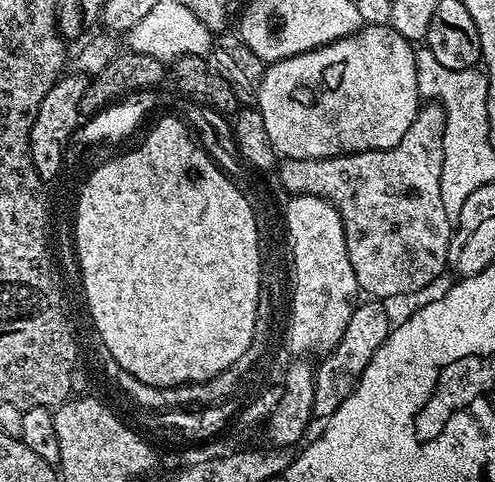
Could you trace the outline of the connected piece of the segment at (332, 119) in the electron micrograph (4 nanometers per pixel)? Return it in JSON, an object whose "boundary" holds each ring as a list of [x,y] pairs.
{"boundary":[[[368,25],[360,28],[359,32],[351,37],[342,37],[339,41],[331,41],[319,49],[308,53],[298,53],[296,57],[286,57],[284,61],[268,64],[263,70],[263,78],[259,84],[257,108],[261,119],[265,119],[265,131],[269,131],[269,139],[273,143],[276,154],[283,159],[308,161],[322,157],[342,157],[352,153],[363,153],[366,149],[392,149],[394,145],[401,143],[401,135],[409,131],[409,123],[413,123],[413,119],[419,114],[421,108],[415,52],[412,42],[406,41],[397,30],[387,25]]]}

